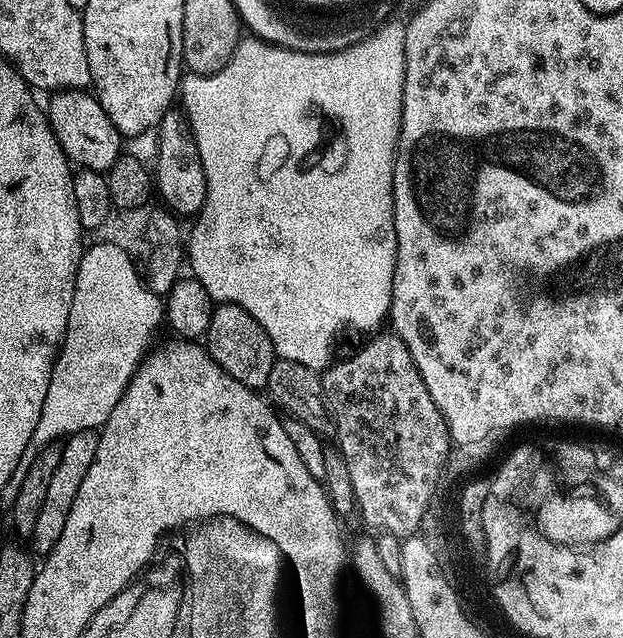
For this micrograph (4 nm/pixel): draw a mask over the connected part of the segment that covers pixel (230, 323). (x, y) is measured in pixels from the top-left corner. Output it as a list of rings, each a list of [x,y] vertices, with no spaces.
[[[216,303],[213,314],[209,318],[205,347],[213,362],[217,362],[217,366],[221,366],[225,374],[229,374],[249,389],[266,389],[269,370],[273,370],[277,359],[275,347],[269,334],[261,330],[257,318],[253,318],[249,310],[241,310],[241,306],[236,304]]]

